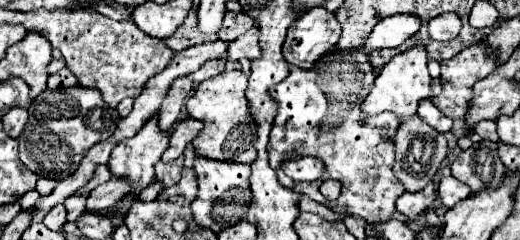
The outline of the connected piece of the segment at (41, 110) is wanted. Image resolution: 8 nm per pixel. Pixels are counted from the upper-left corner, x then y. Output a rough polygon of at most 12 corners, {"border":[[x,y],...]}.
{"border":[[98,90],[30,102],[20,160],[64,180],[118,122]]}

